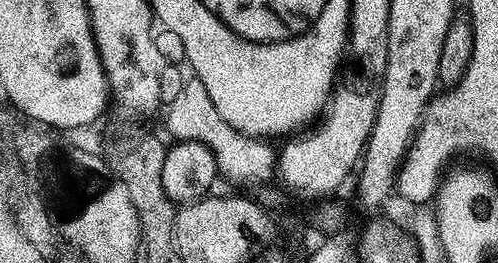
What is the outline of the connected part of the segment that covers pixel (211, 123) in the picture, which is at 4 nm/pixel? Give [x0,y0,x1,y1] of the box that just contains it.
[166,77,277,188]

